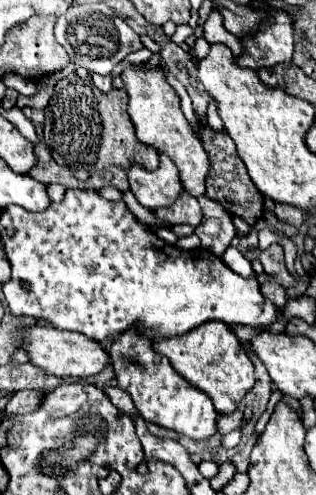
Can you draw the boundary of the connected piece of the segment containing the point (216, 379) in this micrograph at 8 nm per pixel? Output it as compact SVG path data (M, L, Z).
M208 321L196 329L192 329L184 337L170 337L164 341L156 341L154 349L162 355L166 355L172 363L172 367L184 375L186 381L190 381L196 389L204 391L212 401L220 415L230 415L236 411L242 397L248 393L248 389L254 387L254 365L246 351L242 349L240 341L232 333L228 325L222 321Z

